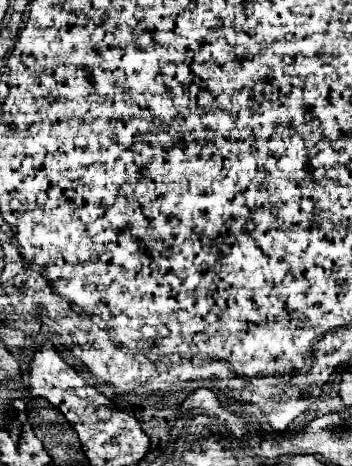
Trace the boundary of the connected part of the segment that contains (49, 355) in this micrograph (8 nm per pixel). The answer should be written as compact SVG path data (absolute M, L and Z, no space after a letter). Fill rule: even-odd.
M40 348L40 360L38 359L36 367L29 371L33 397L44 397L52 406L58 408L64 402L68 390L74 390L74 393L83 399L99 395L99 391L93 386L84 384L80 374L68 365L55 349Z

